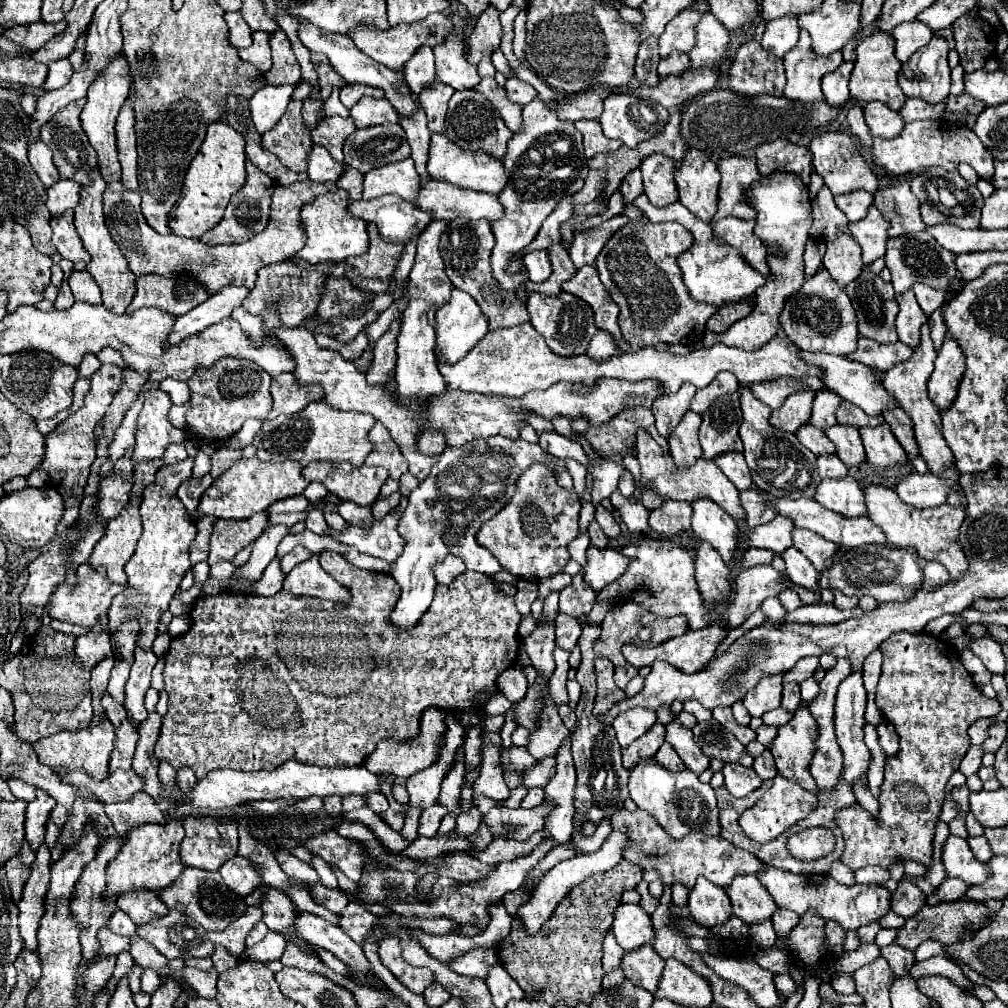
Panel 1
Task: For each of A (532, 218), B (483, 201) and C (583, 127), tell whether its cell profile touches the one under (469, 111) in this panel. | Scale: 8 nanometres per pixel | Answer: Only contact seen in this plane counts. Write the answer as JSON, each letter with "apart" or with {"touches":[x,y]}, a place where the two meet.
{"A":{"touches":[506,145]},"B":"apart","C":"apart"}

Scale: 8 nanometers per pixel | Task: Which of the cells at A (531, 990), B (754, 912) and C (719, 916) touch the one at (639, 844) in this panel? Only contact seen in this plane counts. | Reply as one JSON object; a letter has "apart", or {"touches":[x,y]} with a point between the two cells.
{"A":{"touches":[633,863]},"B":{"touches":[739,874]},"C":{"touches":[707,879]}}

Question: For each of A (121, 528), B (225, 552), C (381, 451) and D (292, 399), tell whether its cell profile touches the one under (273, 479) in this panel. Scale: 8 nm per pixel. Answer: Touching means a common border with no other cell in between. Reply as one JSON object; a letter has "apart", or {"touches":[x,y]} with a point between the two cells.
{"A":"apart","B":{"touches":[242,519]},"C":"apart","D":"apart"}

